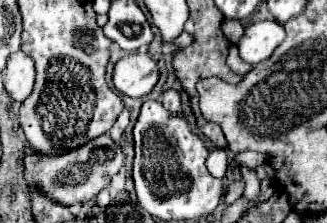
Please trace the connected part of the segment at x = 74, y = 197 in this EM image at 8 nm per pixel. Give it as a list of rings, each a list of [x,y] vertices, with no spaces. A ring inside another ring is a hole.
[[[110,136],[94,138],[94,142],[88,142],[86,146],[80,146],[78,150],[72,150],[70,154],[64,154],[62,158],[38,158],[32,154],[30,148],[26,148],[26,180],[32,186],[40,186],[50,198],[56,202],[70,206],[74,202],[86,202],[94,198],[124,164],[124,152],[118,144],[112,142]]]

